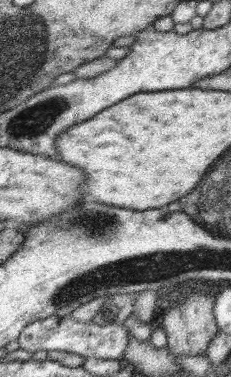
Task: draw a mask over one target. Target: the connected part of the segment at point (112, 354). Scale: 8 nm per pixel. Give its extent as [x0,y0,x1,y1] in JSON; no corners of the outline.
[18,314,130,359]

